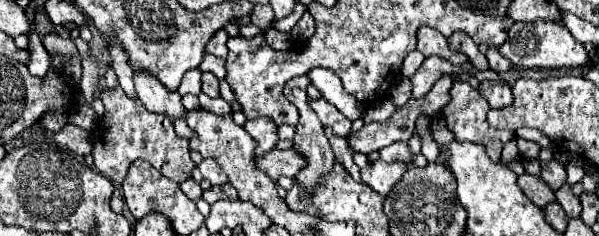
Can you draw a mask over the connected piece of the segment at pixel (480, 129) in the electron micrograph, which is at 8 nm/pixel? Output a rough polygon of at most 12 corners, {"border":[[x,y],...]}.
{"border":[[455,82],[443,120],[457,142],[483,144],[499,162],[515,132],[487,124],[489,104]]}

